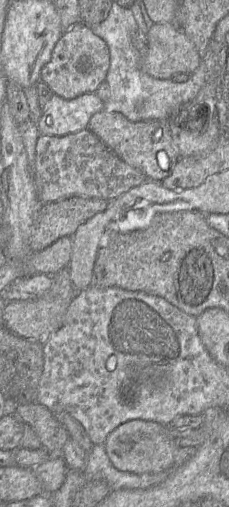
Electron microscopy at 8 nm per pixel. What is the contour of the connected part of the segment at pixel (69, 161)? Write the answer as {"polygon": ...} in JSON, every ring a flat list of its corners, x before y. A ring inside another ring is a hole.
{"polygon":[[88,129,64,136,41,134,37,139,34,182,42,204,73,196,112,201,147,180]]}

